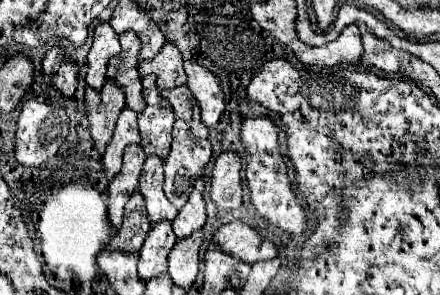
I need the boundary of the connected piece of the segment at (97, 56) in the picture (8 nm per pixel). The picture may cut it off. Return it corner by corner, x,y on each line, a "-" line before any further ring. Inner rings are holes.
106,21
98,23
94,29
94,41
92,49
88,53
88,73
86,73
86,83
94,87
96,91
102,89
104,85
104,73
108,69
108,61
120,53
120,41
118,33
108,25

